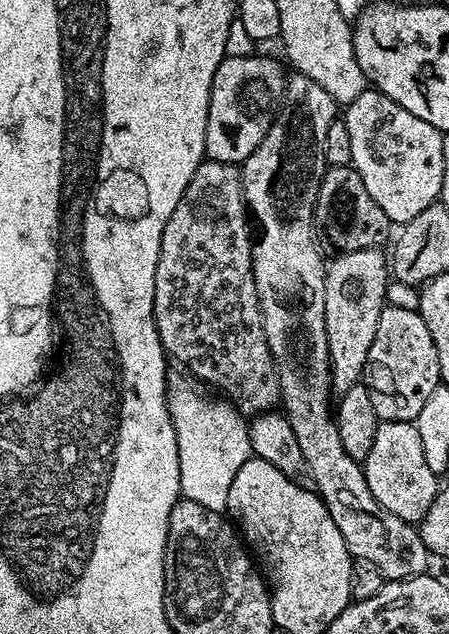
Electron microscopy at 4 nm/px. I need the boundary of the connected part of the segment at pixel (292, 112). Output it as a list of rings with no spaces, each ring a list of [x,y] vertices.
[[[294,71],[290,73],[291,77],[286,81],[286,105],[282,105],[273,114],[269,127],[266,128],[266,134],[260,139],[260,145],[256,147],[256,151],[252,151],[252,155],[248,155],[248,159],[243,161],[240,166],[240,182],[242,190],[242,200],[245,202],[245,208],[248,210],[249,216],[252,218],[252,225],[258,228],[258,237],[253,238],[250,247],[250,271],[254,281],[254,294],[258,297],[258,311],[262,314],[262,331],[266,340],[266,347],[270,352],[270,360],[272,362],[273,372],[276,374],[276,389],[280,394],[280,405],[284,410],[284,415],[288,419],[288,423],[292,427],[292,435],[296,435],[296,443],[300,445],[300,452],[304,455],[304,463],[310,472],[310,479],[313,488],[319,497],[328,507],[328,511],[332,515],[332,523],[336,523],[336,527],[340,527],[340,535],[344,535],[344,543],[348,547],[351,558],[359,561],[367,561],[375,565],[382,573],[386,581],[399,581],[405,577],[420,577],[427,572],[426,569],[432,562],[432,554],[427,549],[426,544],[422,541],[421,532],[411,522],[400,519],[400,515],[392,515],[392,511],[388,511],[384,507],[380,507],[380,503],[376,503],[376,499],[372,495],[372,491],[368,491],[368,483],[366,482],[366,470],[359,462],[352,459],[352,455],[348,455],[348,451],[344,449],[344,443],[340,439],[340,431],[338,430],[338,422],[336,420],[335,410],[332,408],[332,397],[330,401],[330,393],[332,394],[332,378],[330,375],[330,352],[328,351],[328,331],[324,323],[324,287],[326,286],[326,267],[327,258],[322,258],[322,249],[318,246],[318,237],[320,241],[320,227],[316,218],[318,196],[320,195],[320,187],[322,186],[322,176],[328,168],[326,164],[326,156],[324,155],[324,135],[328,135],[328,127],[336,120],[336,104],[331,99],[323,87],[312,79],[305,77],[300,72]]]

